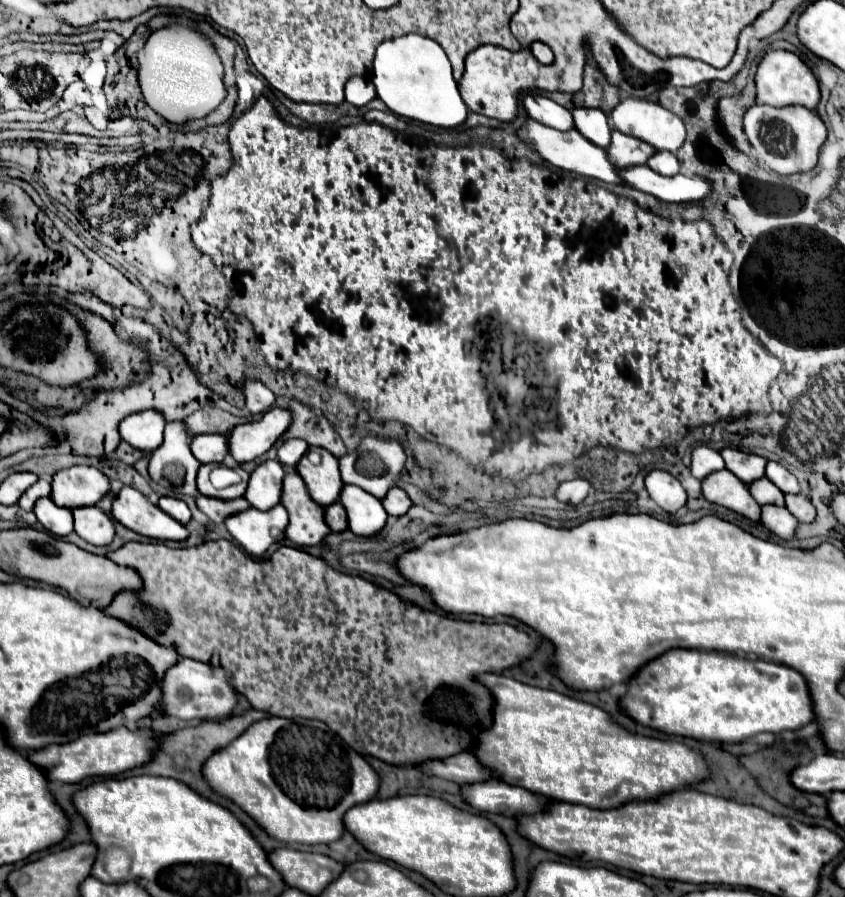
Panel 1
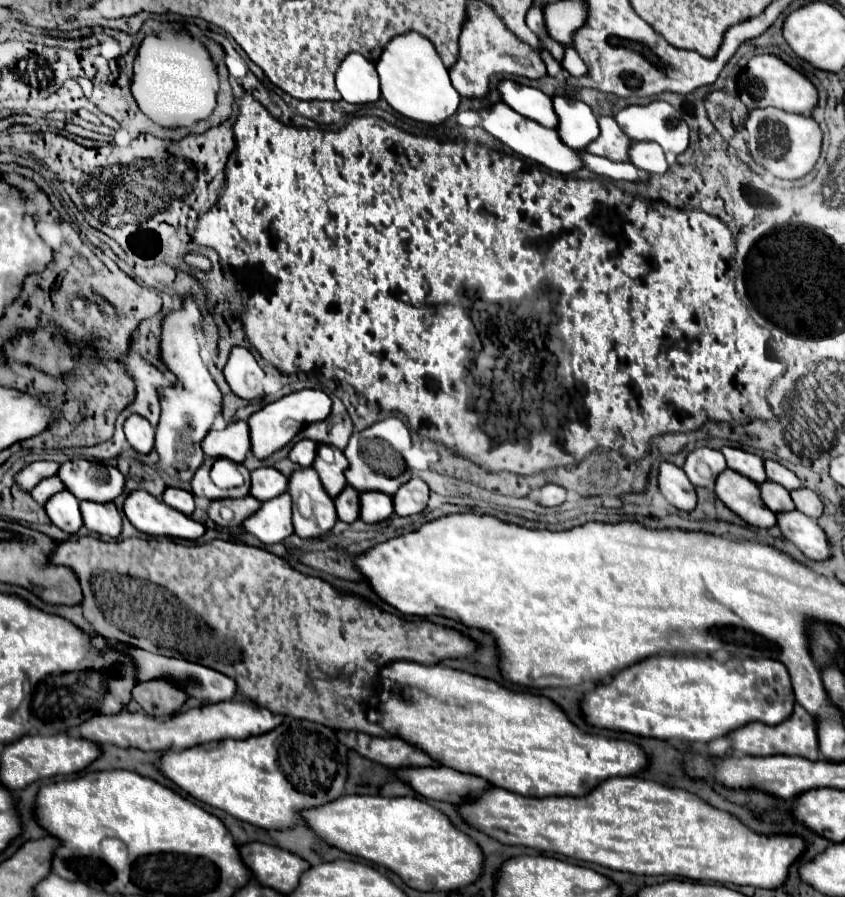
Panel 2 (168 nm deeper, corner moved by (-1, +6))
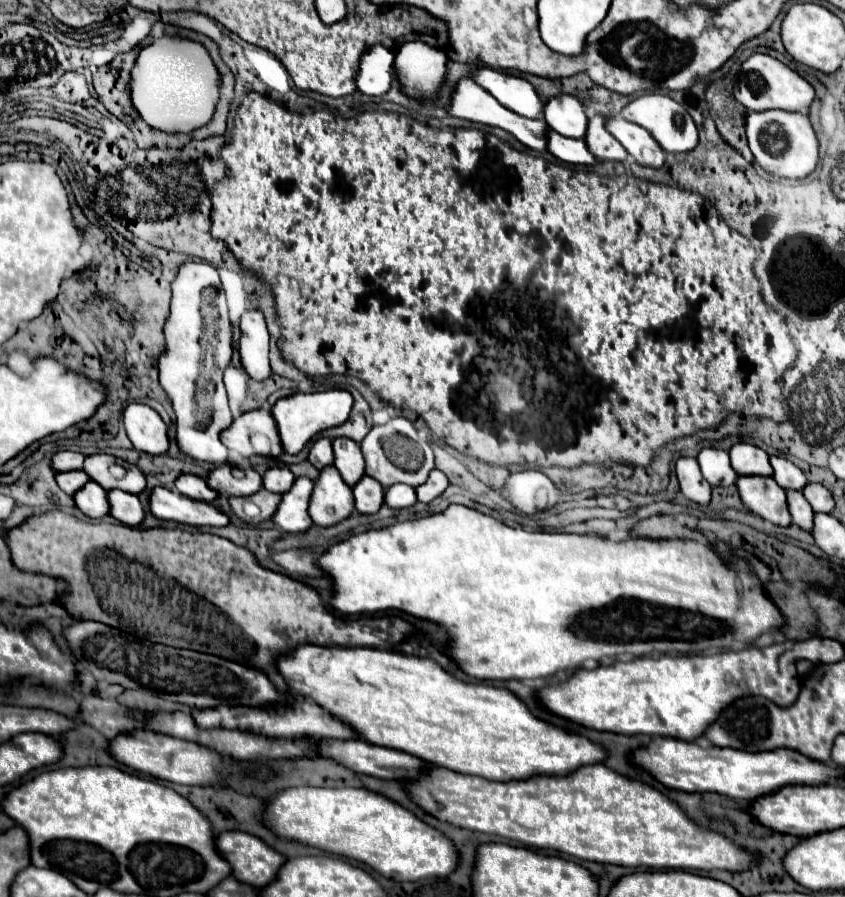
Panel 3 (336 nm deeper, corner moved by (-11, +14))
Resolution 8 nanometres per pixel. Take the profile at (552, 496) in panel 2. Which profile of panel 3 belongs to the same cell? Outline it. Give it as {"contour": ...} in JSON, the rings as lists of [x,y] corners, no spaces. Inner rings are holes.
{"contour":[[[539,470],[515,472],[505,482],[505,494],[501,494],[515,510],[523,514],[537,514],[555,506],[557,488],[555,484]]]}

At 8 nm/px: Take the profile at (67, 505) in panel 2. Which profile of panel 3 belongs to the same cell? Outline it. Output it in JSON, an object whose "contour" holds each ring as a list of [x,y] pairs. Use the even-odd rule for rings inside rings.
{"contour":[[[91,480],[91,484],[87,484],[87,488],[83,488],[83,492],[75,494],[75,502],[77,502],[79,510],[89,518],[103,518],[109,514],[107,490],[101,488],[93,480]]]}

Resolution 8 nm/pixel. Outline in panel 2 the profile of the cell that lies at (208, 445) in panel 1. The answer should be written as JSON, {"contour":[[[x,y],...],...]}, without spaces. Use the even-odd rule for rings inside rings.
{"contour":[[[231,422],[225,430],[209,430],[201,442],[205,456],[227,458],[243,462],[249,454],[249,426],[247,422]]]}

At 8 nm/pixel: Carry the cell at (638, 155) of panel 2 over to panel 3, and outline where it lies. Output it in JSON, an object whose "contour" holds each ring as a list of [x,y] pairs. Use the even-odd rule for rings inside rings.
{"contour":[[[621,116],[607,118],[605,128],[623,144],[623,148],[637,160],[637,164],[649,168],[661,168],[665,164],[665,152],[659,150],[659,144],[651,140],[651,134],[645,132],[645,128],[639,128]]]}

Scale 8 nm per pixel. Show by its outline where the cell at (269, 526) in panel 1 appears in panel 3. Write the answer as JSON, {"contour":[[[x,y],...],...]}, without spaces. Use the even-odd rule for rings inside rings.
{"contour":[[[301,476],[295,480],[295,484],[291,486],[291,490],[287,494],[283,494],[283,500],[273,516],[273,522],[285,530],[285,532],[305,532],[311,528],[313,520],[307,512],[309,506],[309,498],[313,492],[315,480]]]}

